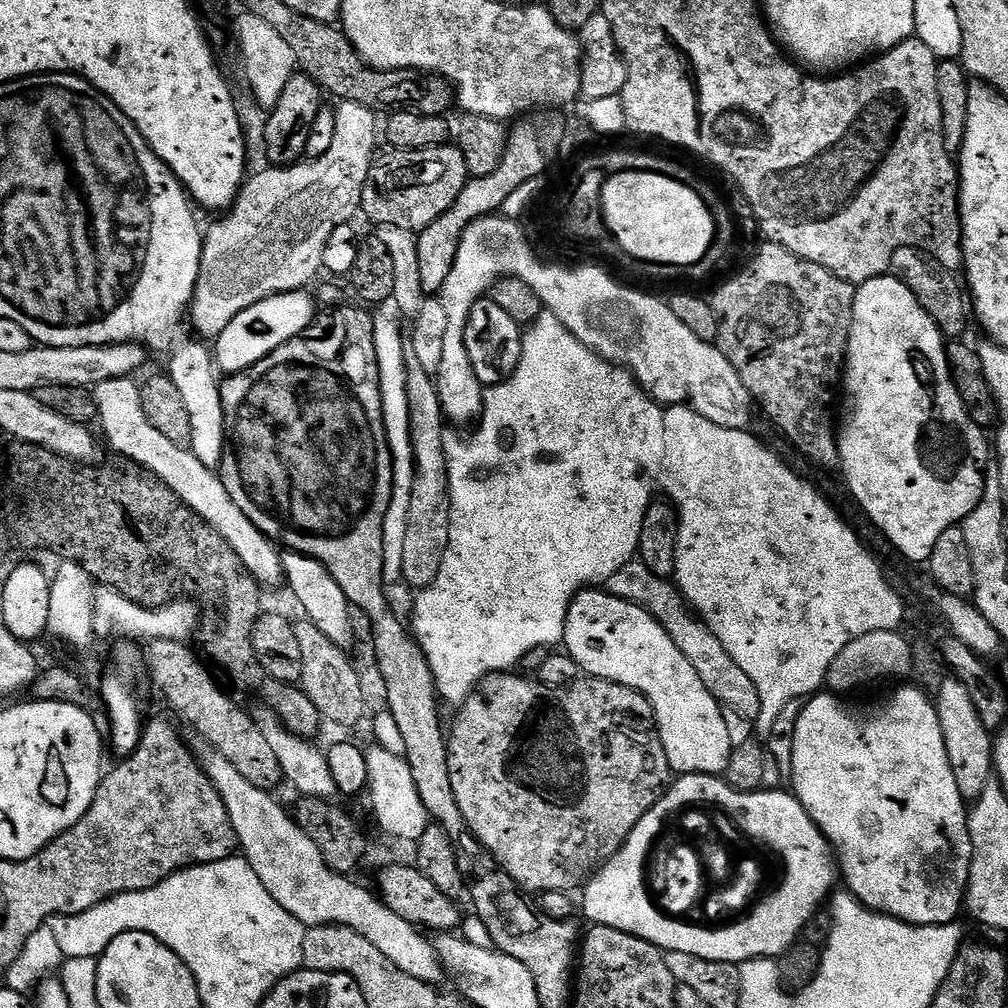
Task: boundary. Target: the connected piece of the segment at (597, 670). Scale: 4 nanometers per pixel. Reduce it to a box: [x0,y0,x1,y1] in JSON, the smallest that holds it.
[562,590,733,776]

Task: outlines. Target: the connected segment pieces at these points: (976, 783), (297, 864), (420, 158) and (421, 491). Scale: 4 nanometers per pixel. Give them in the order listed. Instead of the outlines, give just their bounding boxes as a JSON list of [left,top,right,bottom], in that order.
[[934,678,994,802],[202,747,442,986],[360,143,470,233],[400,343,450,590]]

